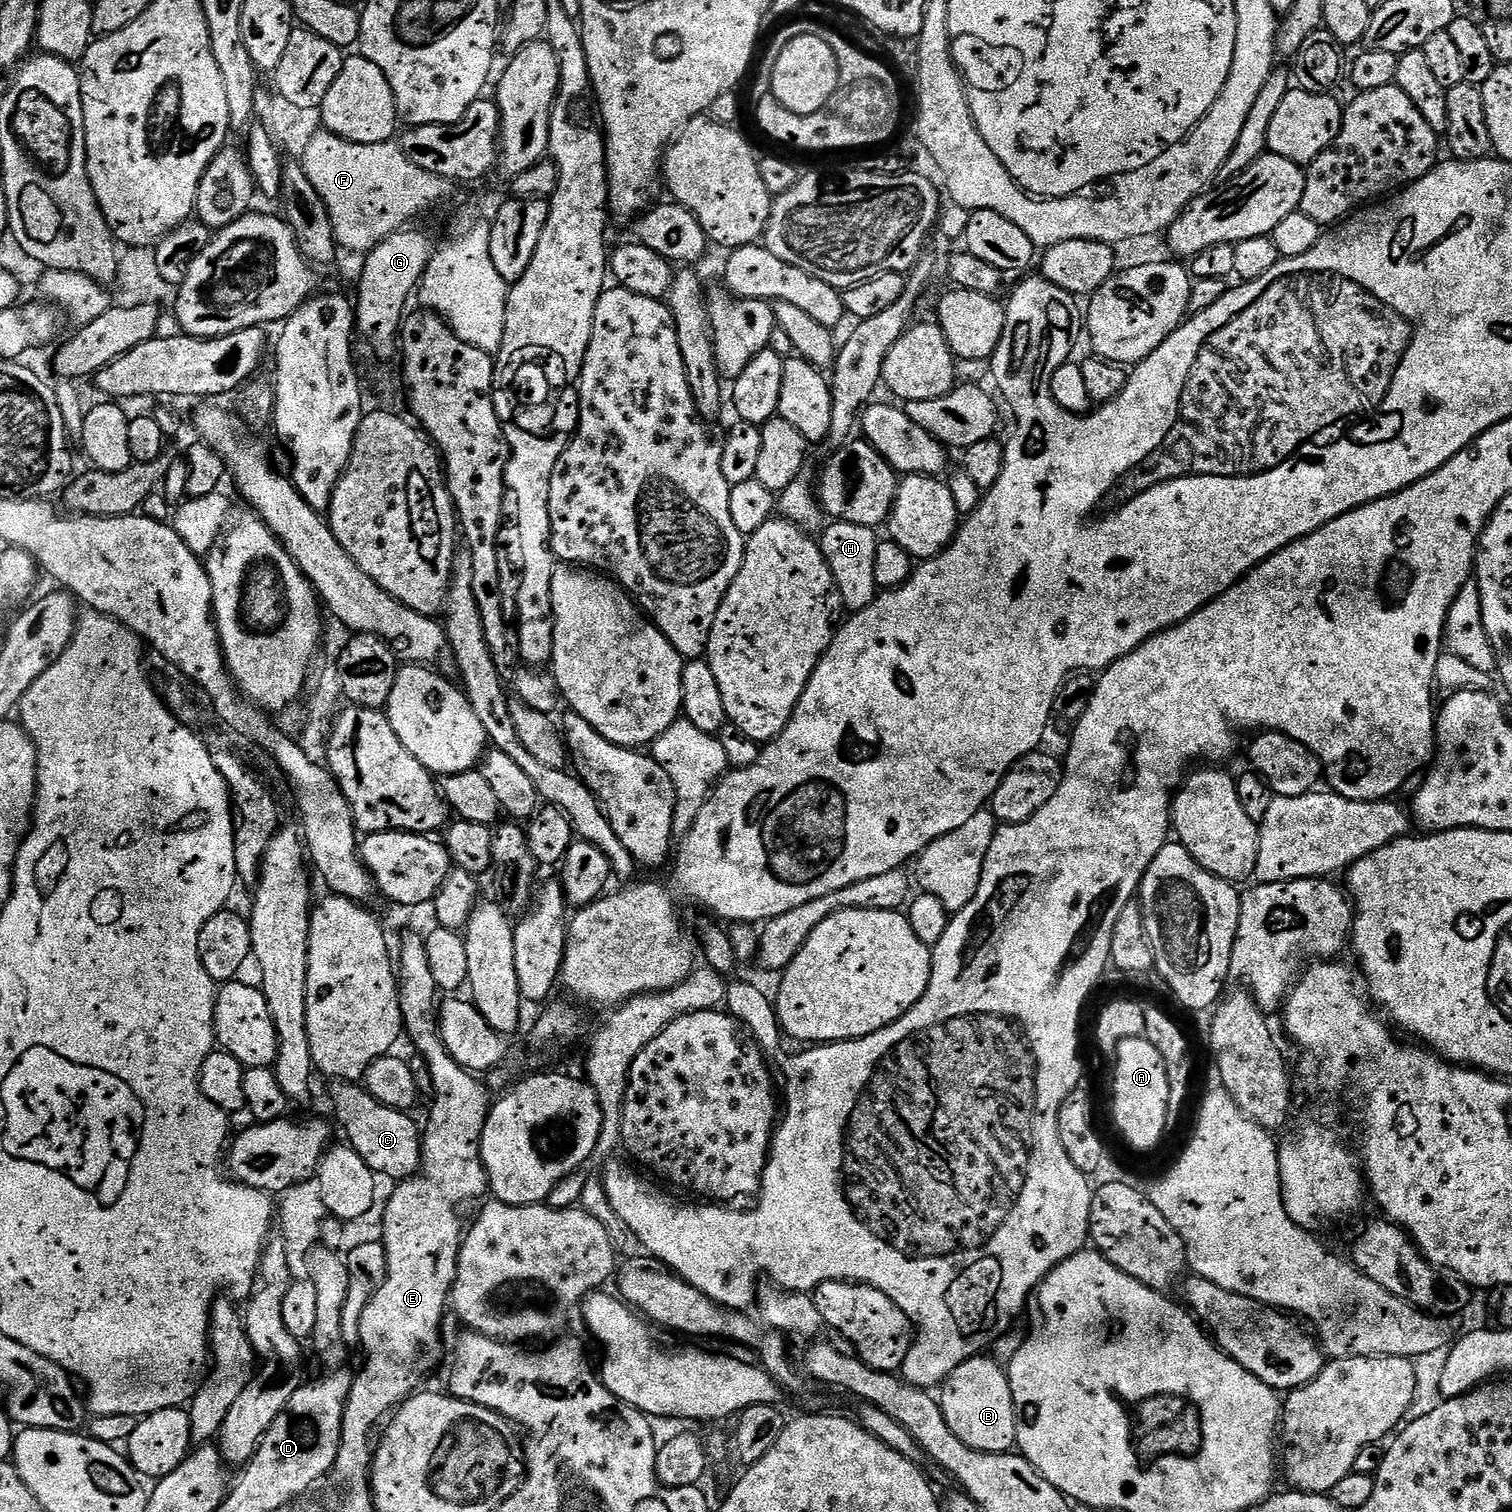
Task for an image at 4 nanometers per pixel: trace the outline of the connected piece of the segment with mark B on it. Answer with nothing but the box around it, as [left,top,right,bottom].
[938,1354,1018,1452]

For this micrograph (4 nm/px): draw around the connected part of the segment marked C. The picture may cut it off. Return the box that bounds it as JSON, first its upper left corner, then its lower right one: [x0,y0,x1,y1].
[332,1082,422,1182]

